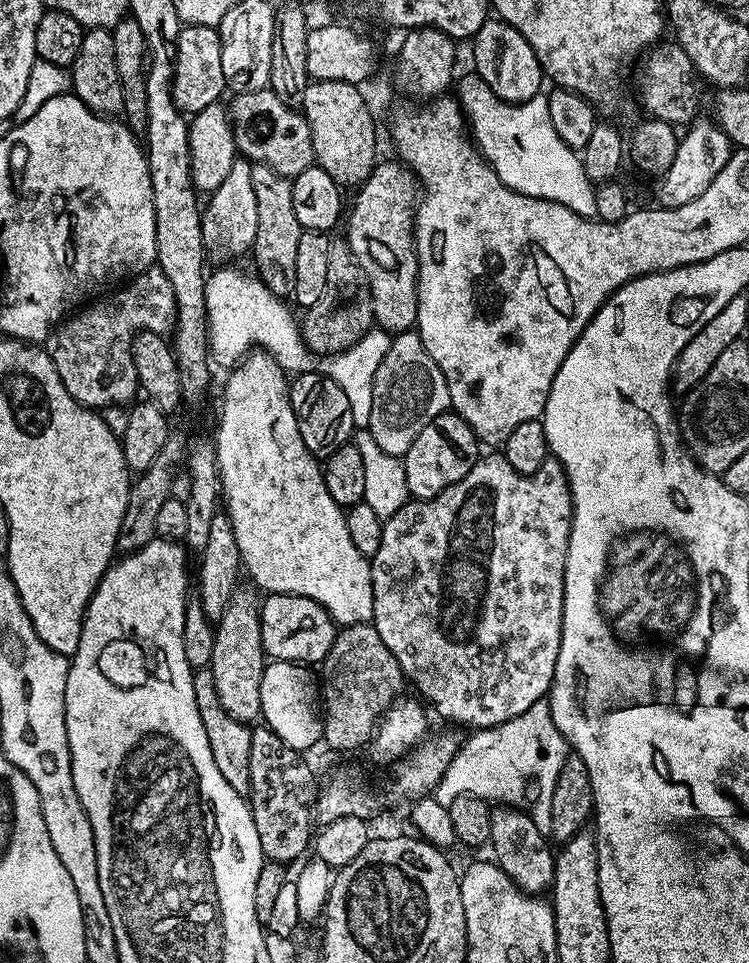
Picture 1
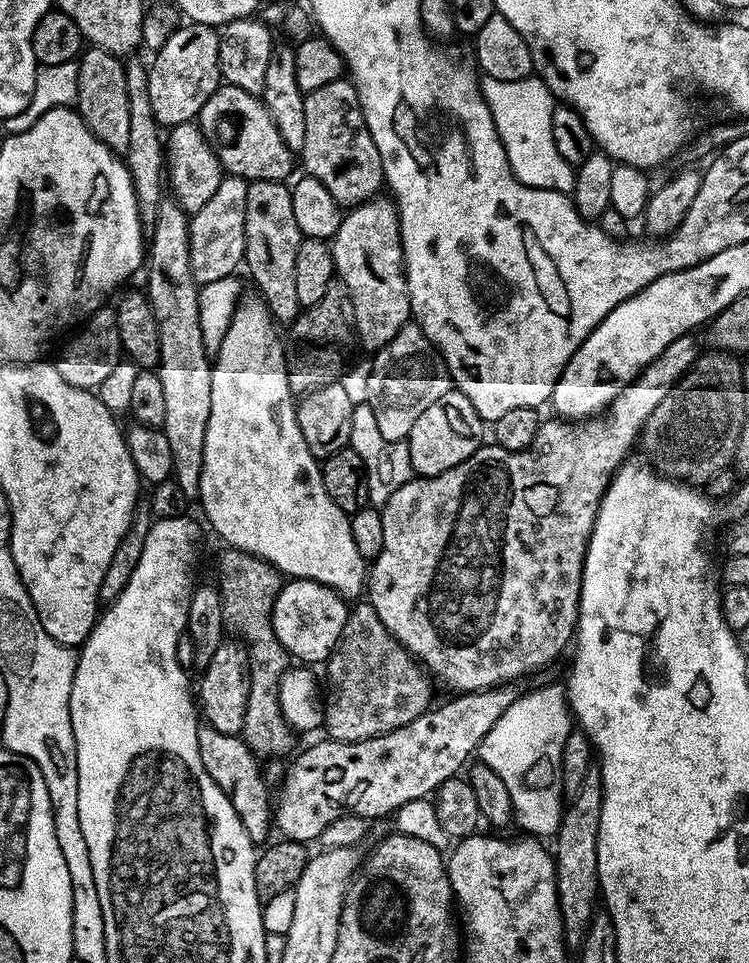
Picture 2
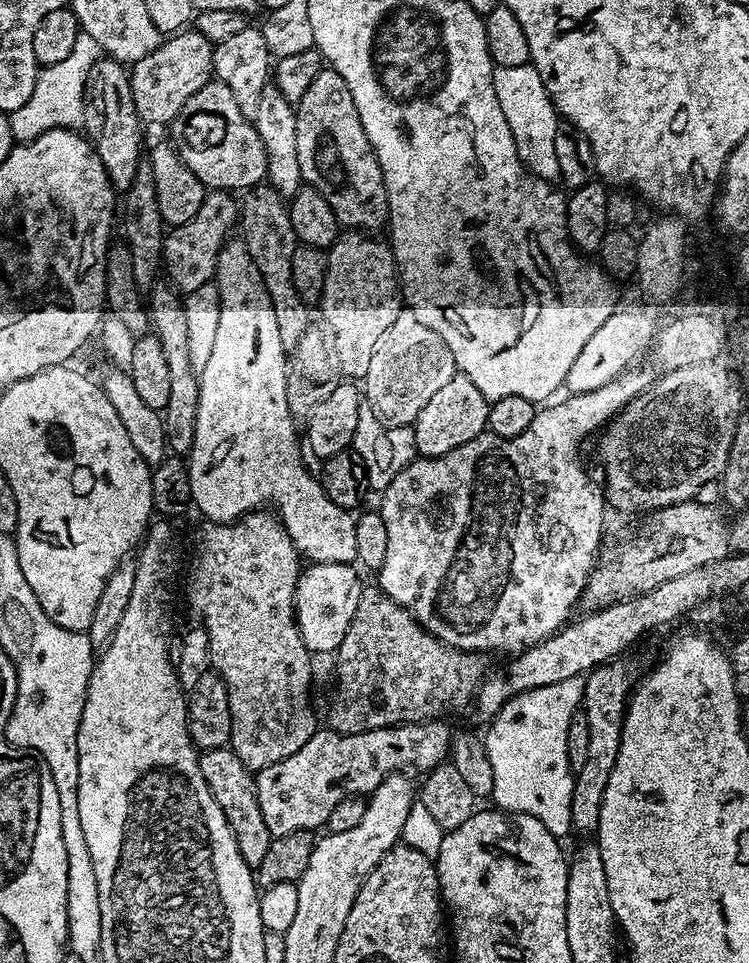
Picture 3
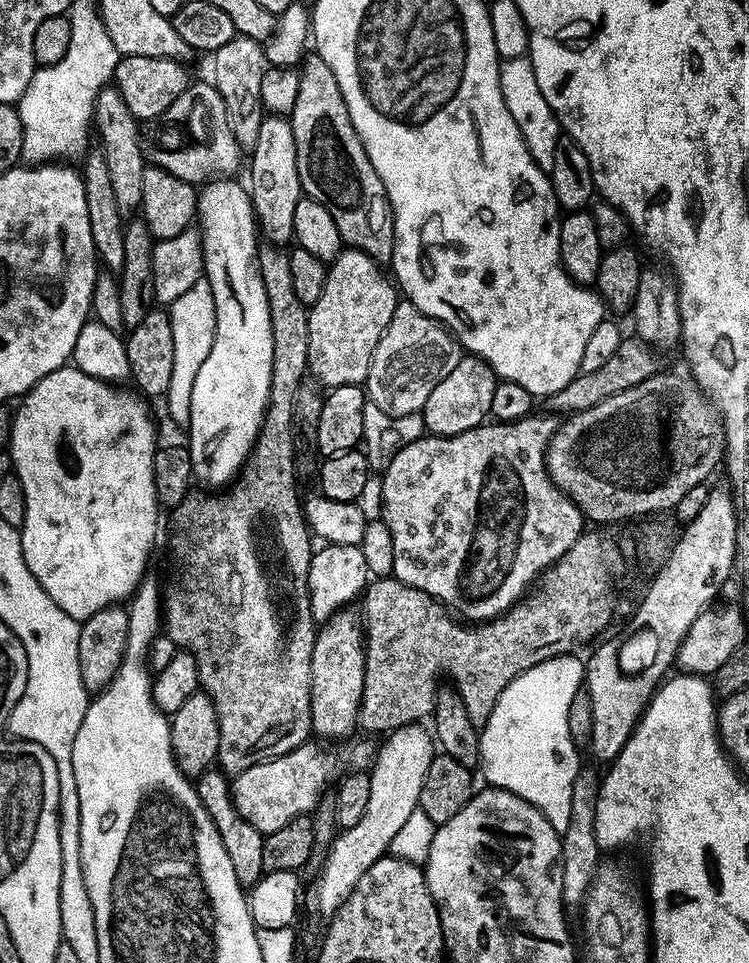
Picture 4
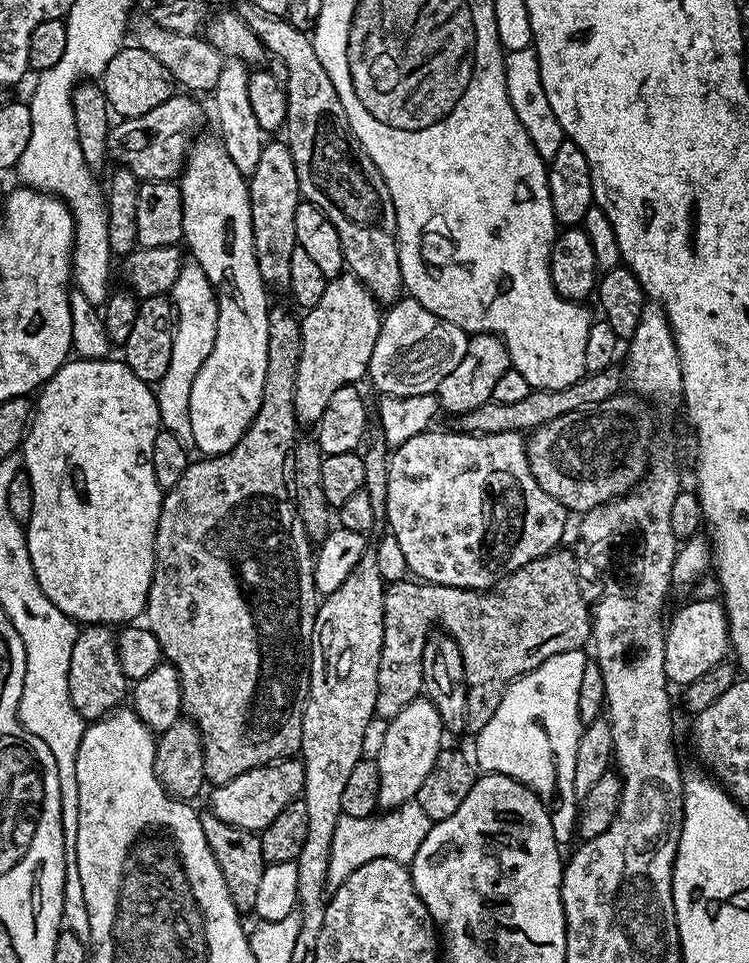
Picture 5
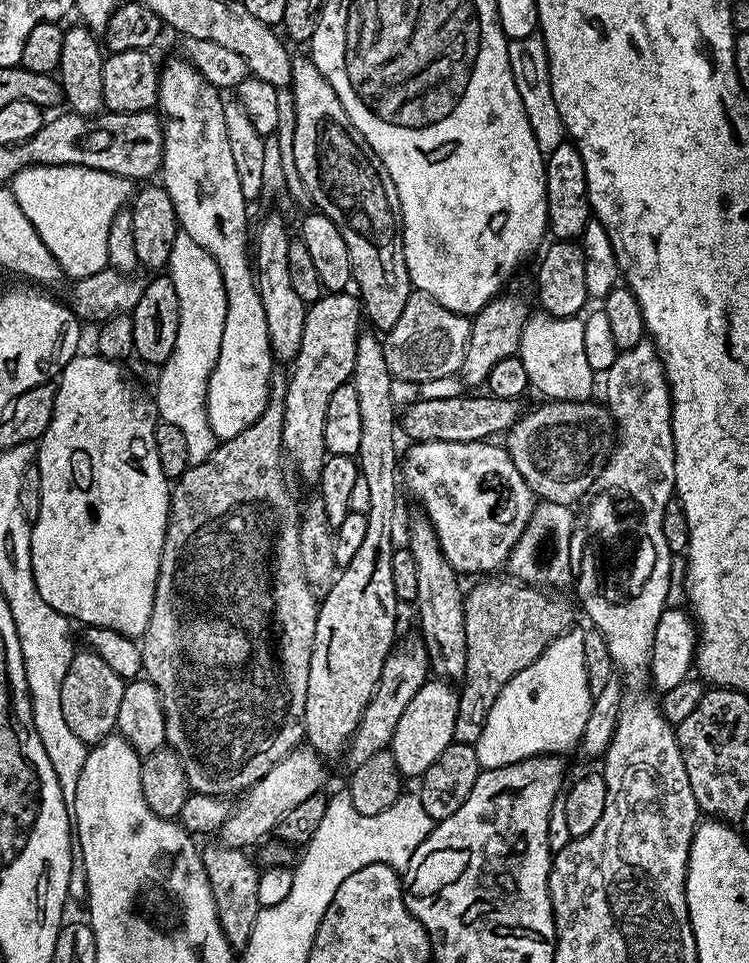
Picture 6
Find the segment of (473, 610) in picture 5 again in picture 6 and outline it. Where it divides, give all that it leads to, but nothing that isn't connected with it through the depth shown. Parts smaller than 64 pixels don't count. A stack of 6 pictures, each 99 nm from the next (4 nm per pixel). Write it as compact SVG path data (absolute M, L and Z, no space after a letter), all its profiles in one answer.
M484 578L481 584L476 584L471 589L467 589L464 598L464 625L466 626L466 666L468 669L464 671L464 679L462 681L462 687L459 689L458 695L460 701L458 702L458 718L454 722L454 734L452 735L453 741L457 744L471 744L475 746L478 742L478 738L482 734L482 730L486 726L488 721L488 715L490 710L494 706L494 702L498 698L498 694L502 694L502 686L506 686L506 682L510 682L510 678L514 678L514 674L518 674L522 670L526 670L526 666L530 666L542 653L548 649L550 642L554 642L566 631L569 631L573 627L572 624L572 606L574 608L573 601L567 600L564 594L553 594L551 591L543 588L534 588L530 584L524 584L521 580L515 578L507 578L508 580L492 580L496 578Z

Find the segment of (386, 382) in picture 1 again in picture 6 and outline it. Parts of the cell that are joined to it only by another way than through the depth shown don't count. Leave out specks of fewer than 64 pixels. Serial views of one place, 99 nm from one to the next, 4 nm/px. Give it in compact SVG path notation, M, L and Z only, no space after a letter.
M413 290L410 298L406 298L406 306L402 310L398 322L383 337L386 366L393 378L410 384L422 385L438 378L456 376L464 361L471 333L472 322L469 317L459 316L457 312L446 310L446 306L442 306L434 298L430 298L430 294Z

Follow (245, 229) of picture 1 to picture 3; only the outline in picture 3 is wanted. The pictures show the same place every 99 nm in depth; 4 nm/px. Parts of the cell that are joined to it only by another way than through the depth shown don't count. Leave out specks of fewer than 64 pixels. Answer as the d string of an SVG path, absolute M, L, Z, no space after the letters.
M209 191L202 206L198 206L198 214L190 218L190 222L175 225L165 235L162 272L166 280L168 276L167 283L180 294L190 293L198 290L198 286L213 283L218 266L218 254L228 243L237 224L237 197L231 192Z

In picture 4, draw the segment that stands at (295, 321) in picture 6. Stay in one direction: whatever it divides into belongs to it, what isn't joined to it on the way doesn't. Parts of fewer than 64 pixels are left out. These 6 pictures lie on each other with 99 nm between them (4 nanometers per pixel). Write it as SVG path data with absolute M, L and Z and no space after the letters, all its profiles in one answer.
M265 115L262 126L258 130L258 142L254 142L254 146L250 149L250 156L252 156L252 169L248 172L249 178L252 179L250 195L252 211L256 214L259 231L265 241L277 246L287 245L287 240L293 239L294 209L298 207L302 195L298 178L298 146L294 146L294 130L291 119L287 116Z

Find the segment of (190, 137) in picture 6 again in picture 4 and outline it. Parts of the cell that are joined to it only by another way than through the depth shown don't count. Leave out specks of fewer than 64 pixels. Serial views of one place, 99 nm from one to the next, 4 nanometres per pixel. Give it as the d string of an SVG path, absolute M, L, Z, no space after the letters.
M221 178L218 180L209 180L207 184L199 189L198 199L196 201L196 211L198 213L198 231L202 238L204 247L204 276L207 279L210 290L214 294L214 314L216 315L216 329L214 330L214 346L210 346L210 355L207 356L206 362L202 362L202 370L198 370L191 377L192 380L192 397L186 400L186 420L188 416L188 440L186 447L190 458L192 459L192 474L197 481L204 484L228 484L240 475L248 456L252 453L252 448L256 440L260 437L260 427L264 422L264 415L268 410L268 399L270 398L270 376L274 366L274 334L270 330L270 306L266 298L266 286L262 286L262 274L256 261L258 243L258 225L256 223L256 214L252 211L252 198L247 187L244 188L239 184L236 178Z

